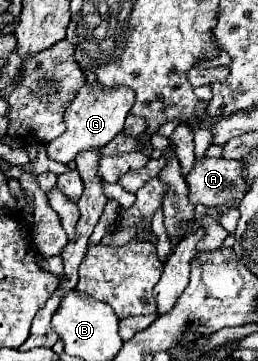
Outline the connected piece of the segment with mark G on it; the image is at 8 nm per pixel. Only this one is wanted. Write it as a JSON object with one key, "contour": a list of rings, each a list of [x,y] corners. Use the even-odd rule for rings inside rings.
{"contour":[[[99,83],[95,85],[83,85],[69,109],[65,111],[65,133],[47,143],[47,155],[59,163],[69,163],[77,153],[91,147],[103,147],[107,145],[117,133],[123,131],[125,117],[129,115],[129,109],[133,107],[135,95],[129,87],[115,87],[115,89],[103,89]]]}

